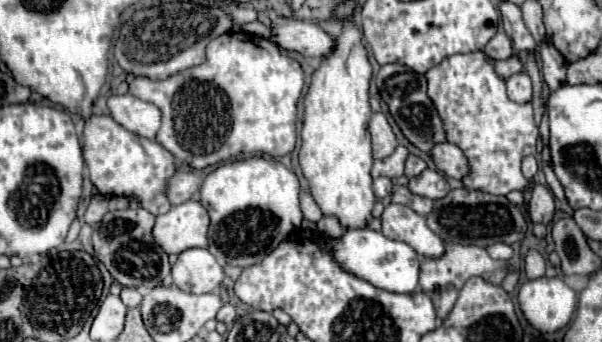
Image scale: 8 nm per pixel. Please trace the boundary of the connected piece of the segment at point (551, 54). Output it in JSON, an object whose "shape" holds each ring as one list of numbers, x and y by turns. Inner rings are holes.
{"shape":[[546,39,540,45,540,67,544,83,550,91,556,91,560,85,566,83,566,59,558,53,558,49]]}

